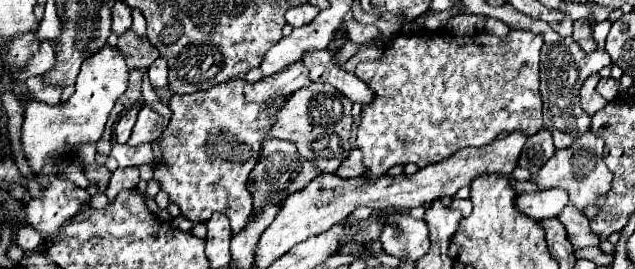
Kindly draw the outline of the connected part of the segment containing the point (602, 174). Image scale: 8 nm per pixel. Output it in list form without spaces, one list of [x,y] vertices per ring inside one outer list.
[[[587,132],[571,148],[557,150],[555,156],[551,160],[547,160],[545,166],[537,172],[535,184],[541,190],[549,190],[549,188],[567,190],[569,202],[577,210],[583,212],[587,206],[593,206],[597,202],[597,198],[601,198],[609,192],[611,180],[613,180],[613,174],[609,172],[609,168],[603,162],[603,140],[599,136],[595,136],[593,132]]]

